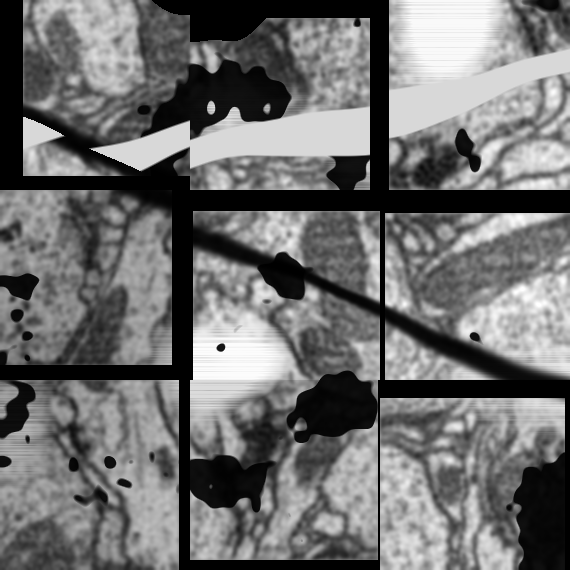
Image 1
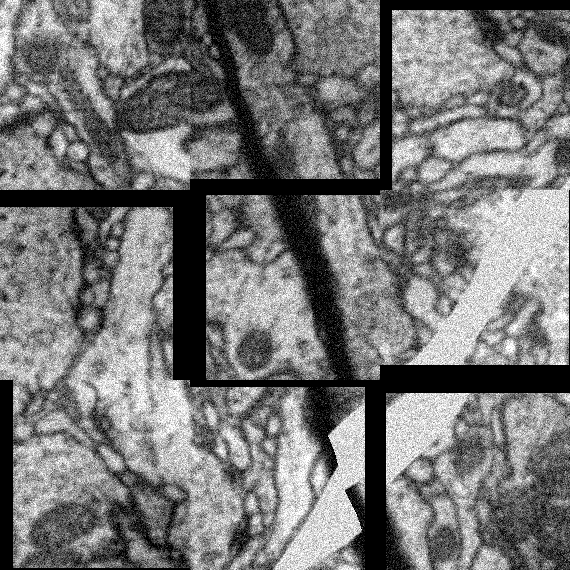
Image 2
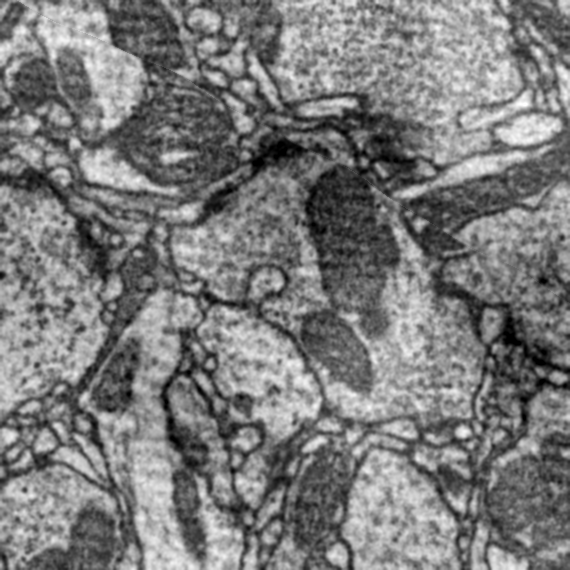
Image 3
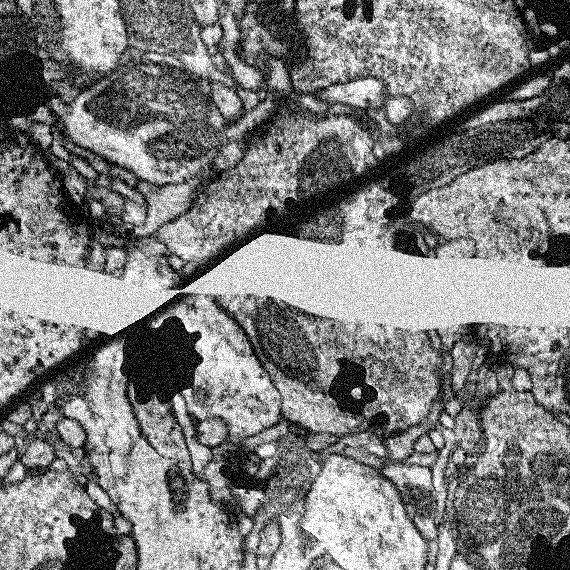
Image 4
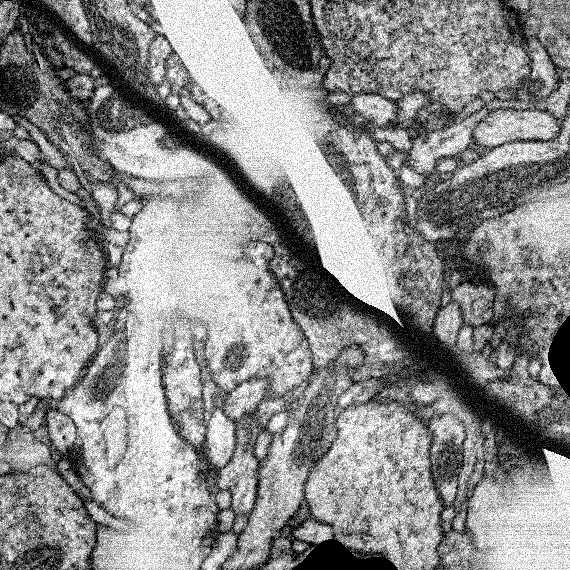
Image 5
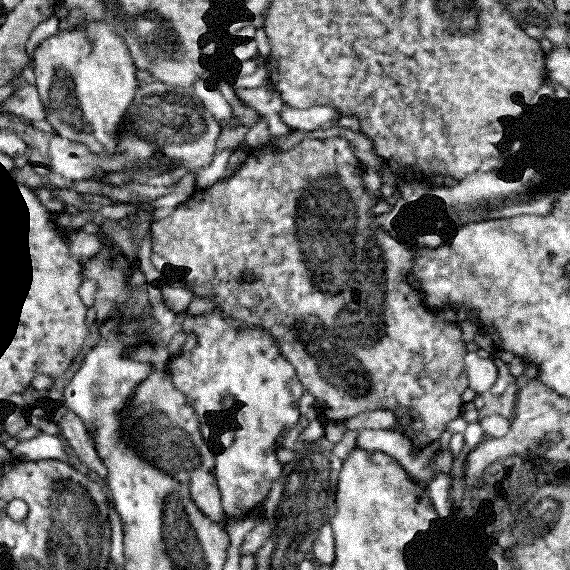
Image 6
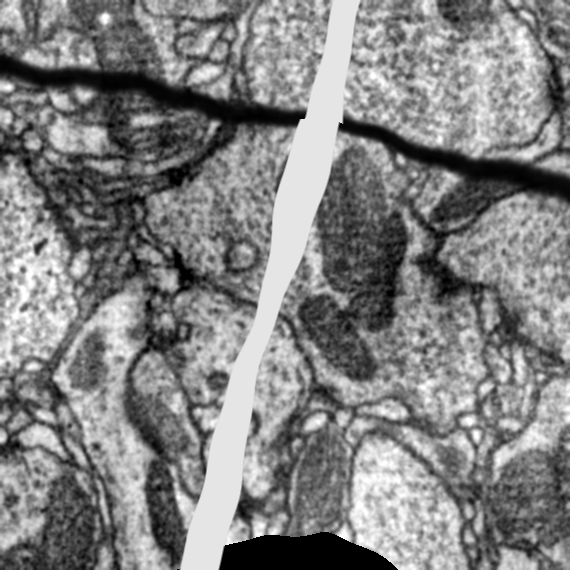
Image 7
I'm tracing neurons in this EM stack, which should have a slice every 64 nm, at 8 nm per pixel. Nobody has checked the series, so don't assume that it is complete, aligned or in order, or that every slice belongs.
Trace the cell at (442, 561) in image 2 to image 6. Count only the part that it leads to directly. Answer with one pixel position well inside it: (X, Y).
(424, 464)

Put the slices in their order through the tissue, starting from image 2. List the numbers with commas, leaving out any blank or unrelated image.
2, 5, 1, 4, 3, 7, 6

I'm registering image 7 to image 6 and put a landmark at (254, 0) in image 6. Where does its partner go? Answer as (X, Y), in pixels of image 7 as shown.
(228, 16)

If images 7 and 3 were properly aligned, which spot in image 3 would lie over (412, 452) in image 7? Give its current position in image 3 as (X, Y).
(412, 466)

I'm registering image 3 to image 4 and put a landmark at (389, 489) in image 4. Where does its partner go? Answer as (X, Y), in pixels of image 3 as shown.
(427, 475)

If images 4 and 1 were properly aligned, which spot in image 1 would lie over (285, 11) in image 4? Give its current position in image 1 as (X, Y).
(270, 58)

